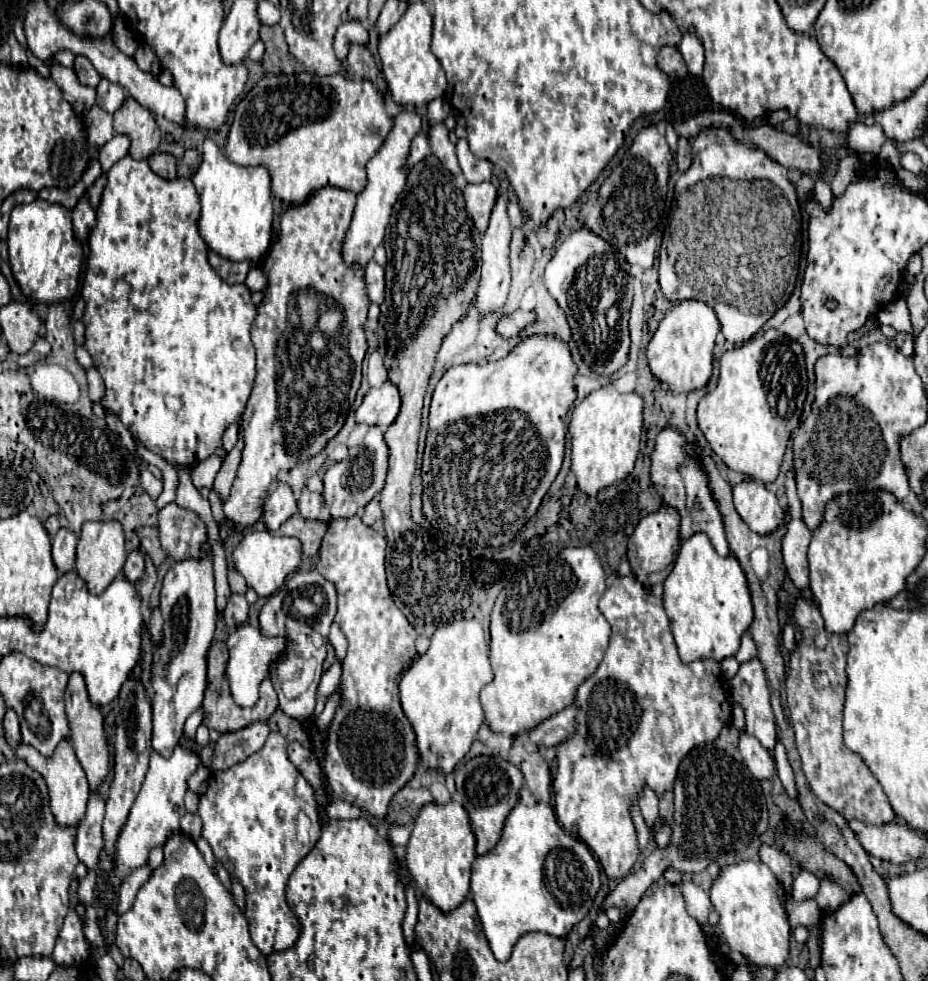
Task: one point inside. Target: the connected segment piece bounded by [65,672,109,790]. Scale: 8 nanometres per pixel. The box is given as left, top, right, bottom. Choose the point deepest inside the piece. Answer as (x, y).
(85, 721)

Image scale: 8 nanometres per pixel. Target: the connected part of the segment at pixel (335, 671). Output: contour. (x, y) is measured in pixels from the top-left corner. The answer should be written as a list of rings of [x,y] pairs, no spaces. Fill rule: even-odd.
[[[335,662],[325,674],[323,674],[323,678],[321,678],[321,682],[319,682],[319,696],[331,696],[335,690],[337,690],[337,686],[339,686],[339,682],[341,682],[341,664],[339,662]]]

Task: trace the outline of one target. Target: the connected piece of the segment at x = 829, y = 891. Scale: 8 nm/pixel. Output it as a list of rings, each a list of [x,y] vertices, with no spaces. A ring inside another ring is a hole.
[[[821,880],[821,888],[815,896],[815,902],[819,904],[821,910],[835,910],[837,906],[841,906],[843,902],[849,900],[849,892],[845,892],[841,886],[829,882],[829,880]]]

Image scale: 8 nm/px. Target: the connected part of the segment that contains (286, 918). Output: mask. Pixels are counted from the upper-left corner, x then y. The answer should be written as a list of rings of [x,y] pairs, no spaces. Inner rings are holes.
[[[271,732],[263,748],[245,762],[227,770],[215,770],[209,778],[209,790],[199,800],[199,816],[203,820],[203,838],[211,844],[217,860],[229,876],[237,878],[245,888],[245,916],[255,946],[265,956],[291,948],[299,938],[301,924],[285,900],[285,888],[299,860],[305,858],[319,840],[321,818],[313,788],[287,756],[287,740],[279,732]]]

